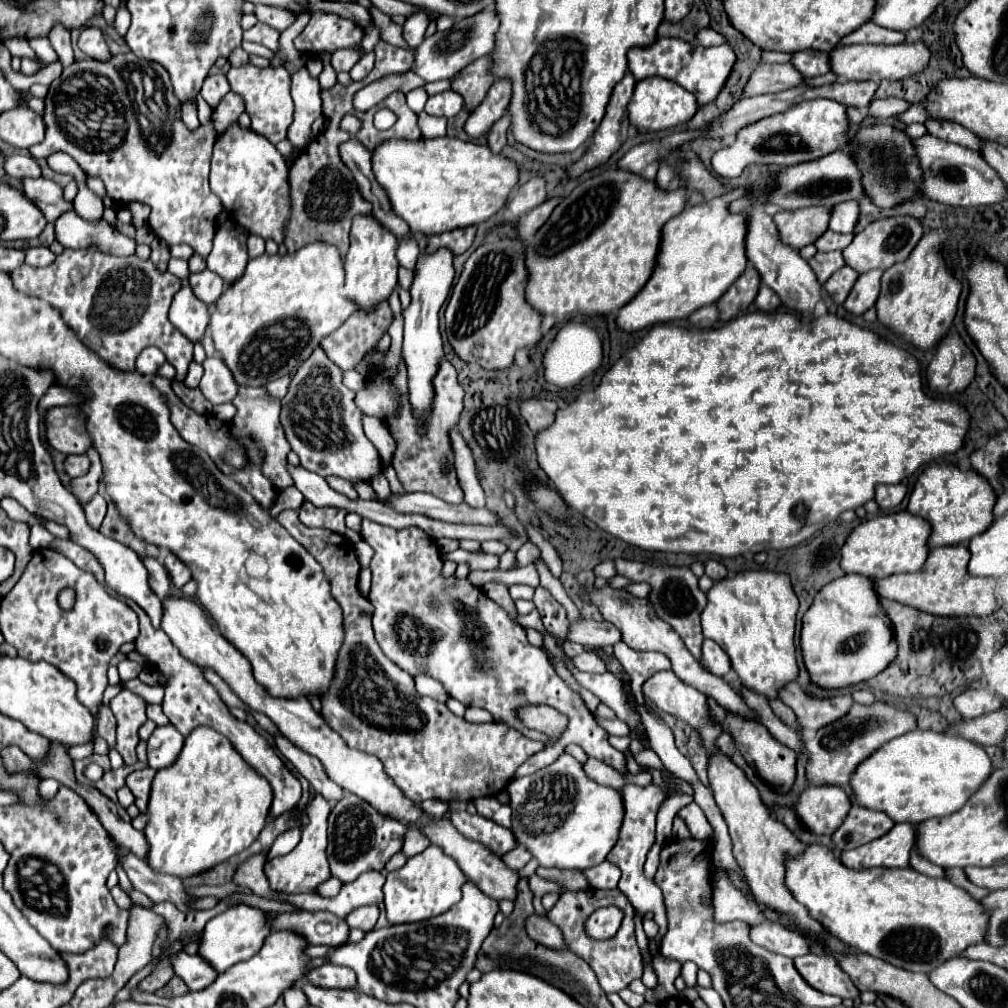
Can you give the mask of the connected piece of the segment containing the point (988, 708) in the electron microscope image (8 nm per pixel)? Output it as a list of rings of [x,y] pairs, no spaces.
[[[966,689],[954,699],[954,705],[962,717],[980,717],[984,713],[998,711],[1002,707],[1002,701],[988,693],[986,689]]]

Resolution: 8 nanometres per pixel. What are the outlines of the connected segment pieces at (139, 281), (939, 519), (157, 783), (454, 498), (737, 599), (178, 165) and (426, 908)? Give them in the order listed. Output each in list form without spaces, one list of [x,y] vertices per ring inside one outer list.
[[[86,247],[86,249],[64,249],[62,255],[56,257],[56,261],[48,267],[28,267],[20,265],[16,271],[10,273],[12,283],[16,291],[28,295],[28,297],[38,297],[48,301],[52,307],[56,307],[66,321],[66,325],[82,339],[84,345],[88,345],[100,359],[108,361],[118,371],[134,371],[136,357],[144,347],[158,347],[164,355],[166,361],[176,369],[174,381],[184,381],[188,373],[188,365],[192,361],[192,349],[194,343],[184,337],[170,321],[168,321],[168,309],[172,303],[174,293],[182,287],[182,281],[174,277],[172,273],[160,273],[150,261],[142,261],[136,255],[132,257],[114,257],[108,253],[102,253],[98,247]]]
[[[930,463],[918,475],[918,481],[908,499],[908,511],[930,521],[930,547],[960,543],[966,545],[972,537],[984,533],[992,525],[992,507],[996,497],[998,495],[992,491],[992,485],[982,475],[976,475],[974,469],[964,471],[954,463]]]
[[[198,727],[186,737],[184,749],[174,767],[160,769],[152,783],[150,803],[146,811],[148,821],[144,827],[144,837],[148,841],[148,867],[152,867],[152,871],[156,873],[186,879],[224,863],[256,841],[258,833],[266,825],[270,803],[272,789],[268,787],[268,781],[260,777],[252,767],[248,767],[248,763],[234,751],[224,735],[212,731],[210,727]]]
[[[444,359],[440,365],[440,371],[434,377],[434,411],[428,417],[428,433],[426,437],[420,437],[416,433],[416,419],[412,417],[412,409],[408,403],[408,389],[406,389],[406,369],[404,363],[400,363],[400,371],[394,377],[394,385],[400,389],[400,401],[402,401],[402,415],[396,421],[388,423],[388,429],[392,437],[398,443],[398,449],[392,459],[392,467],[398,473],[398,479],[402,481],[406,491],[422,491],[436,495],[438,499],[444,499],[446,503],[462,503],[462,489],[456,481],[456,471],[454,471],[454,455],[448,439],[448,431],[456,427],[460,411],[462,411],[462,397],[464,391],[456,381],[456,369]]]
[[[744,571],[738,573],[734,579],[722,579],[714,583],[714,587],[708,591],[706,597],[708,597],[708,605],[702,613],[704,637],[712,639],[726,651],[742,687],[764,695],[768,701],[778,699],[778,691],[786,683],[798,677],[798,663],[796,663],[796,649],[794,649],[798,599],[790,585],[788,575],[772,573],[772,571]]]
[[[120,53],[108,61],[84,59],[74,61],[52,81],[46,95],[46,139],[30,153],[34,159],[46,159],[56,151],[68,153],[88,177],[100,177],[106,195],[118,205],[134,201],[150,207],[150,229],[168,245],[188,243],[200,257],[210,253],[210,235],[214,235],[216,215],[220,213],[220,199],[208,187],[210,155],[214,147],[212,121],[206,127],[188,131],[180,119],[180,103],[174,97],[168,71],[154,61],[140,59],[130,53]]]
[[[430,845],[422,853],[410,857],[402,869],[388,873],[388,879],[384,883],[384,905],[386,905],[388,921],[392,925],[398,925],[398,923],[414,923],[442,915],[462,899],[460,889],[464,883],[466,883],[466,875],[458,867],[458,863],[452,857],[444,855],[440,847]]]

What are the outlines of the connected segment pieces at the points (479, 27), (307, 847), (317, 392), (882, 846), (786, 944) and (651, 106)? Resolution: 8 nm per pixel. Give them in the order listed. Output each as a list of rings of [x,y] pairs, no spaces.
[[[492,9],[482,11],[480,15],[462,19],[454,23],[456,27],[452,31],[434,33],[432,37],[426,37],[424,43],[414,51],[414,67],[412,71],[422,77],[424,81],[440,81],[440,79],[452,79],[456,73],[460,73],[468,63],[476,61],[482,55],[488,55],[494,49],[494,33],[498,29],[498,17]]]
[[[316,795],[308,807],[308,825],[302,829],[302,839],[300,843],[282,857],[276,857],[266,863],[264,871],[270,881],[270,887],[274,891],[282,893],[314,893],[316,887],[330,877],[328,869],[328,859],[326,859],[326,819],[330,813],[330,805],[322,795]]]
[[[314,349],[292,377],[290,389],[282,399],[282,425],[292,451],[300,457],[304,469],[322,477],[342,477],[360,483],[370,481],[382,471],[382,459],[376,447],[362,431],[364,413],[354,403],[354,391],[342,385],[342,371],[322,349]]]
[[[896,823],[884,837],[862,847],[844,851],[842,863],[852,869],[868,867],[908,867],[910,851],[916,843],[916,829],[908,823]]]
[[[764,921],[760,925],[750,925],[750,939],[768,951],[774,951],[792,959],[808,953],[806,939],[800,935],[794,935],[794,931],[788,931],[778,923]]]
[[[650,77],[650,79],[642,79],[636,83],[634,95],[628,103],[628,113],[630,113],[628,119],[630,119],[630,125],[634,125],[640,131],[660,133],[660,131],[666,131],[666,129],[672,129],[690,121],[696,109],[698,109],[698,103],[694,95],[688,93],[684,87],[680,87],[678,83],[660,79],[660,77]]]

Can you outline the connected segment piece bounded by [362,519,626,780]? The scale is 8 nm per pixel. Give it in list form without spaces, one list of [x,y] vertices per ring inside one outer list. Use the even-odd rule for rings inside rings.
[[[362,519],[362,539],[374,549],[370,563],[372,591],[368,601],[374,605],[376,641],[386,657],[410,675],[432,675],[444,685],[450,697],[466,707],[482,707],[490,711],[496,721],[508,723],[522,733],[524,723],[518,717],[518,709],[524,705],[550,705],[568,717],[560,739],[546,739],[544,743],[548,745],[523,763],[513,780],[554,763],[570,743],[580,745],[588,757],[600,759],[626,773],[624,755],[608,743],[606,731],[596,725],[592,713],[582,705],[582,699],[562,683],[548,655],[528,643],[524,627],[468,579],[464,583],[456,577],[444,579],[440,575],[442,559],[434,539],[418,527],[392,529],[370,519]],[[414,531],[418,535],[414,535]],[[434,597],[440,603],[436,609],[430,607]],[[518,689],[522,689],[524,695],[518,695]]]

